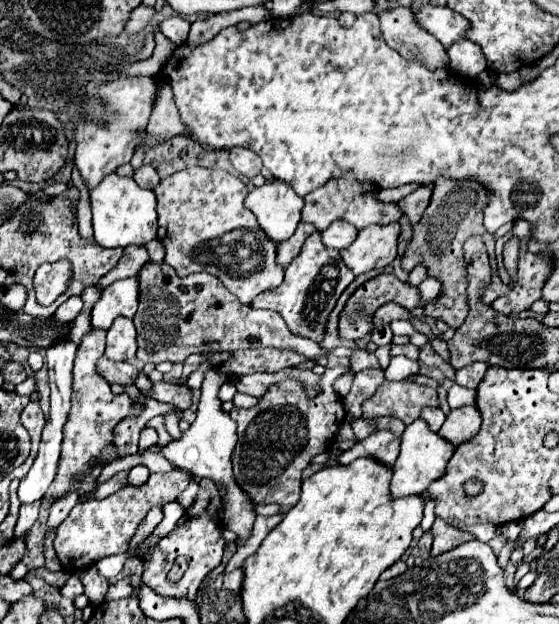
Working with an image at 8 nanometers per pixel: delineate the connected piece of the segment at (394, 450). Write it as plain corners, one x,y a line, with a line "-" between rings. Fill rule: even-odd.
376,431
364,441
358,441
352,449
344,451
338,457
338,465
348,465
358,457
372,457
374,461
392,467
398,457
398,451
400,451
400,437
392,435
390,431

